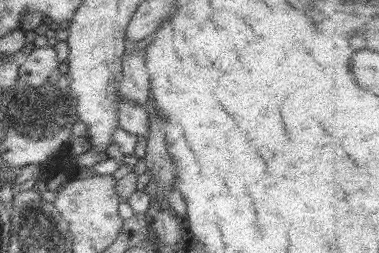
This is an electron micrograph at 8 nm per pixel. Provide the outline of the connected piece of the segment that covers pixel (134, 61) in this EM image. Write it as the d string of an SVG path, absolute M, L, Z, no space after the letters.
M126 42L121 61L121 79L117 85L119 97L125 101L133 101L146 106L150 95L150 85L147 83L145 71L145 55L137 49L134 43Z

